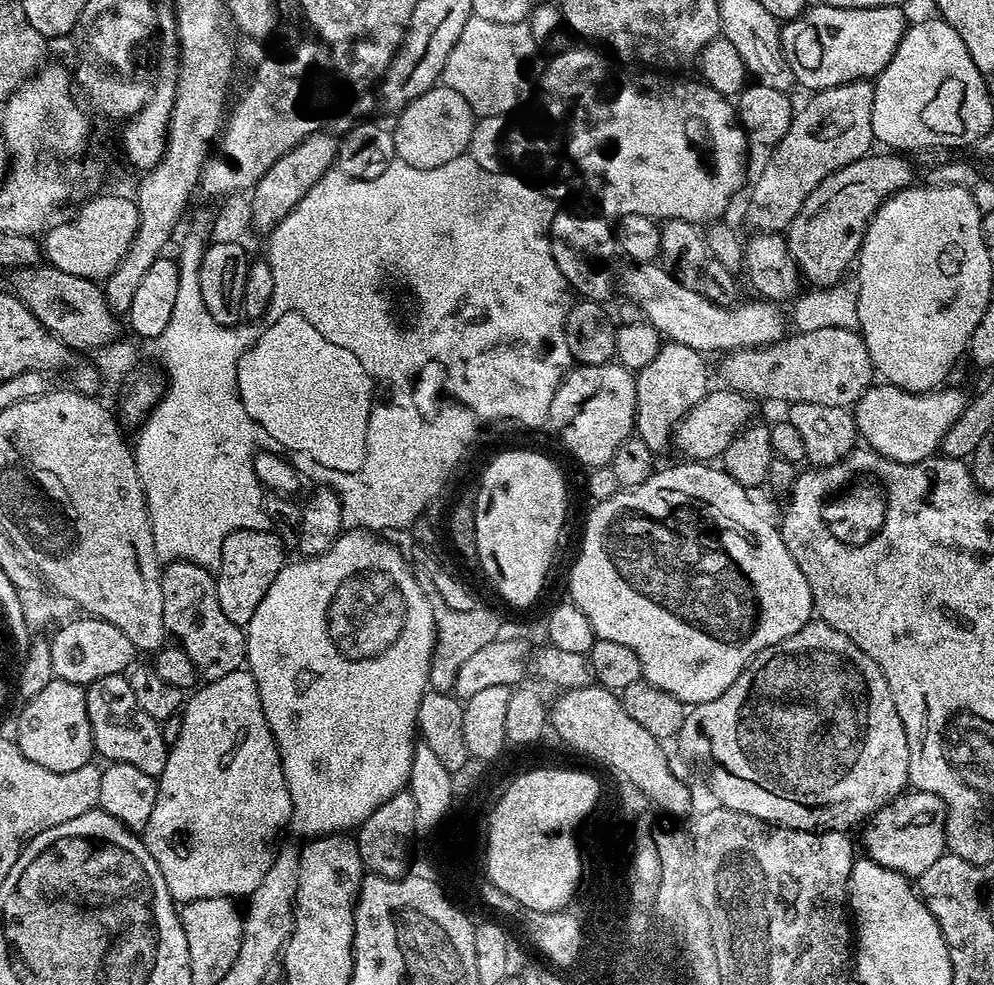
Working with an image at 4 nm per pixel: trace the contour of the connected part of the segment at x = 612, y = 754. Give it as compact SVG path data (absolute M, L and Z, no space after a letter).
M596 683L587 685L580 689L567 689L559 693L561 695L556 701L550 704L550 728L556 736L568 748L573 748L580 756L589 756L592 760L597 760L600 764L605 764L608 768L613 768L620 776L625 776L624 780L629 785L638 786L639 789L648 795L661 813L669 812L673 818L684 816L691 806L693 789L688 789L678 777L672 773L672 768L668 765L668 756L664 753L665 745L656 739L650 730L638 726L630 714L626 714L623 699L610 688L602 688Z

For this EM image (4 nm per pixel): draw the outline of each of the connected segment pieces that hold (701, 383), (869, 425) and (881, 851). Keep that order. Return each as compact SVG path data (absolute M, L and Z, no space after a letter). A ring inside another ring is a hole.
M671 342L661 343L658 354L642 369L636 377L636 426L635 435L639 436L650 450L663 454L668 444L673 443L676 425L703 396L710 391L708 368L704 365L705 357Z
M887 382L873 384L852 410L859 437L867 447L887 460L917 464L933 459L946 438L946 432L958 422L966 407L963 394L948 387L918 393L904 391Z
M905 791L886 806L879 808L863 825L867 859L901 872L909 878L922 875L929 866L938 862L940 856L945 855L945 815L942 798L929 792Z

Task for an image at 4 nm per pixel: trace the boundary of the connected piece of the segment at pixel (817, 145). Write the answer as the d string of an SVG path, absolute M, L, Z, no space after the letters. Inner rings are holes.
M855 80L809 97L804 109L793 115L786 138L767 153L768 161L752 188L744 216L757 233L783 233L824 178L873 151L870 114L874 106L874 87L869 81Z

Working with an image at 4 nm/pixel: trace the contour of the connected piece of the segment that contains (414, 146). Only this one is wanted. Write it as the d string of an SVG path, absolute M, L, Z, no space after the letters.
M437 84L410 102L398 115L392 133L397 159L415 169L434 169L469 151L476 117L468 102L445 84Z

